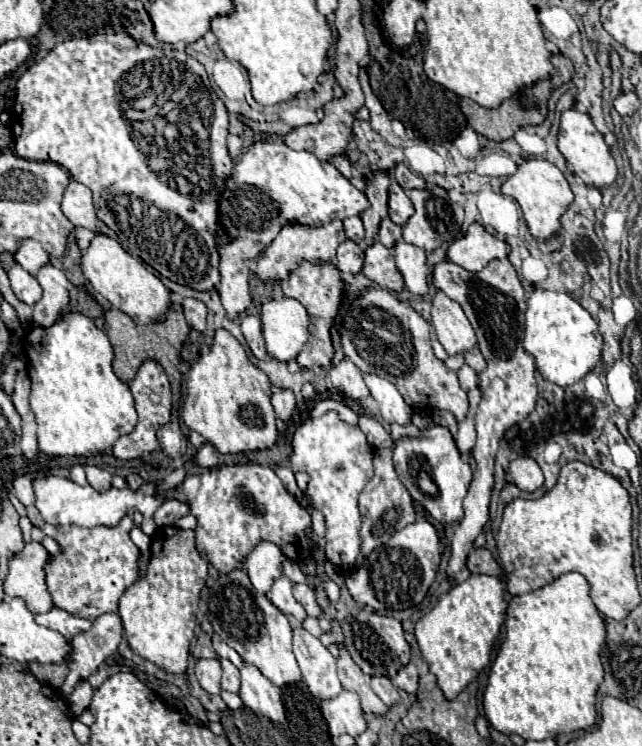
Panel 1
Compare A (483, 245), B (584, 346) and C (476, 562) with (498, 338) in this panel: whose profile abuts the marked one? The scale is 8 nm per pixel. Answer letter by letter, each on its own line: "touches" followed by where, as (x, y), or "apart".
A: touches (474, 271)
B: touches (524, 335)
C: touches (466, 559)

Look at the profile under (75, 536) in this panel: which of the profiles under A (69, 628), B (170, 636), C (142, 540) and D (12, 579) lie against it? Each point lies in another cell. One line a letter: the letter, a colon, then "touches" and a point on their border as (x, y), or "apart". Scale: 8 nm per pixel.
A: touches (73, 615)
B: touches (123, 593)
C: touches (133, 541)
D: touches (45, 583)

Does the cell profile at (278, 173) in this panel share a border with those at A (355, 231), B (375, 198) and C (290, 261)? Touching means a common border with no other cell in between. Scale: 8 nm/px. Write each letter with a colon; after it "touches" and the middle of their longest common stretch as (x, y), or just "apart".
A: touches (351, 216)
B: touches (367, 201)
C: touches (291, 224)

